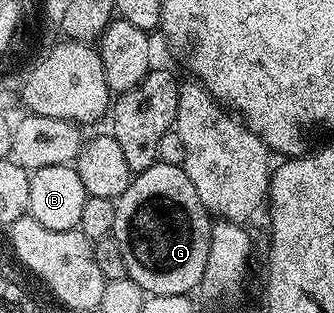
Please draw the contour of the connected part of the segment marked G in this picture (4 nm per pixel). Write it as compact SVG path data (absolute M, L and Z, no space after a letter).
M153 163L148 169L137 172L131 178L128 189L124 189L122 196L116 200L114 208L116 209L116 221L114 222L113 236L114 240L120 245L120 253L124 257L124 265L128 278L136 281L136 285L140 285L150 295L184 295L194 290L201 284L204 277L204 269L208 265L208 249L210 248L210 224L212 216L206 210L206 206L200 201L200 196L196 194L196 189L192 186L192 181L188 181L185 170L176 165L168 165L167 163Z

